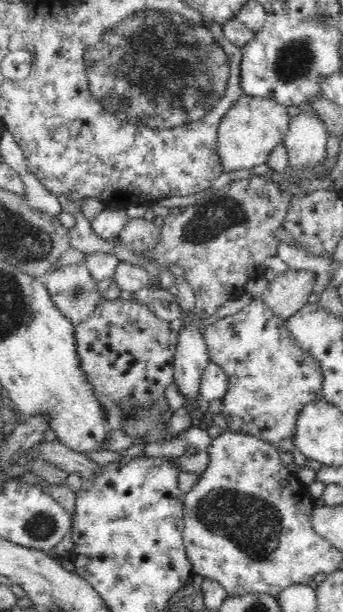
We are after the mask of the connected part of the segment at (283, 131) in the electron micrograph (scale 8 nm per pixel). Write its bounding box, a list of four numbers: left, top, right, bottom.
[218,95,294,172]

